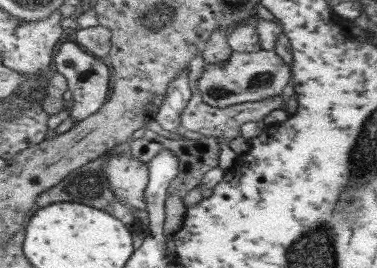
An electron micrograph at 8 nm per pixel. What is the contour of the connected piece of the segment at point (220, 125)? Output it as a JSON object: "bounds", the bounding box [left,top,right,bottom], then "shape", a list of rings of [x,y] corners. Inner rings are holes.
{"bounds":[182,49,285,142],"shape":[[[199,49],[199,53],[191,59],[191,63],[188,65],[193,97],[191,97],[191,101],[187,103],[187,107],[183,109],[182,123],[186,128],[191,128],[196,132],[199,131],[199,133],[202,133],[205,136],[213,136],[215,138],[220,137],[227,142],[233,141],[233,139],[237,139],[237,137],[242,136],[241,125],[245,125],[245,123],[249,123],[249,121],[263,121],[263,119],[265,119],[271,111],[275,111],[275,109],[282,109],[281,107],[285,105],[283,95],[261,101],[243,102],[242,104],[230,105],[224,108],[207,104],[207,102],[203,100],[203,96],[201,96],[201,93],[199,89],[197,89],[196,85],[196,81],[201,77],[204,67],[204,59],[201,50],[204,49]]]}

